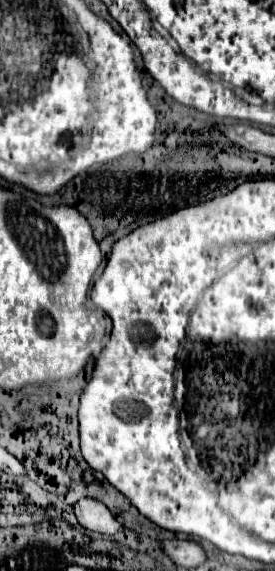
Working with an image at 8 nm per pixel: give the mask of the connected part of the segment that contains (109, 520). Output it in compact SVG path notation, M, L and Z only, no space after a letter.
M79 498L75 504L75 516L79 520L79 524L87 530L93 530L93 532L101 532L101 534L107 534L107 536L115 536L123 526L115 520L115 516L109 512L109 508L95 500L95 498Z

